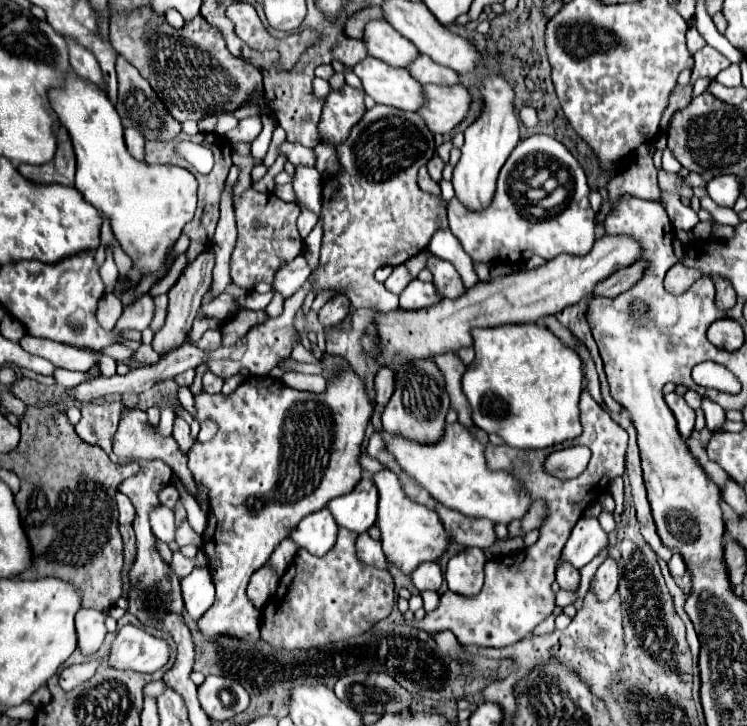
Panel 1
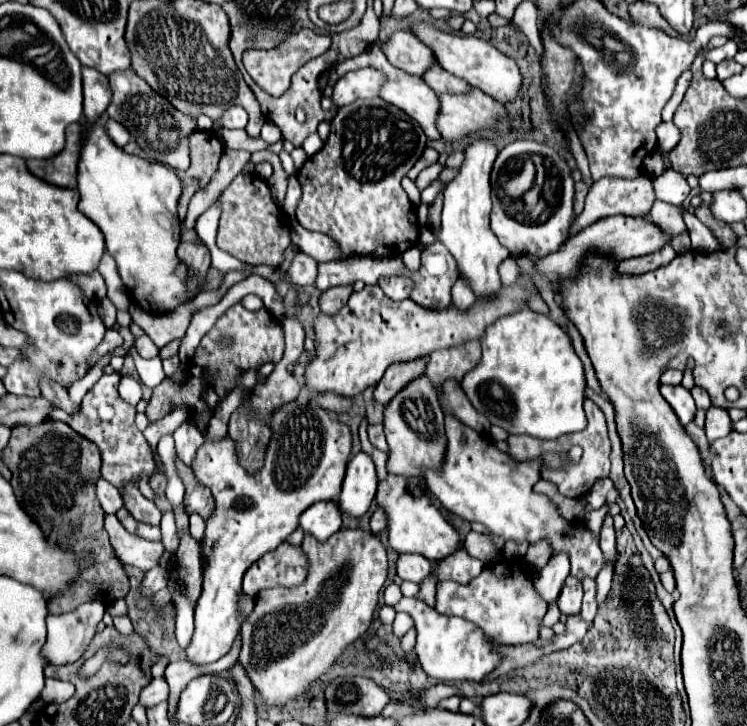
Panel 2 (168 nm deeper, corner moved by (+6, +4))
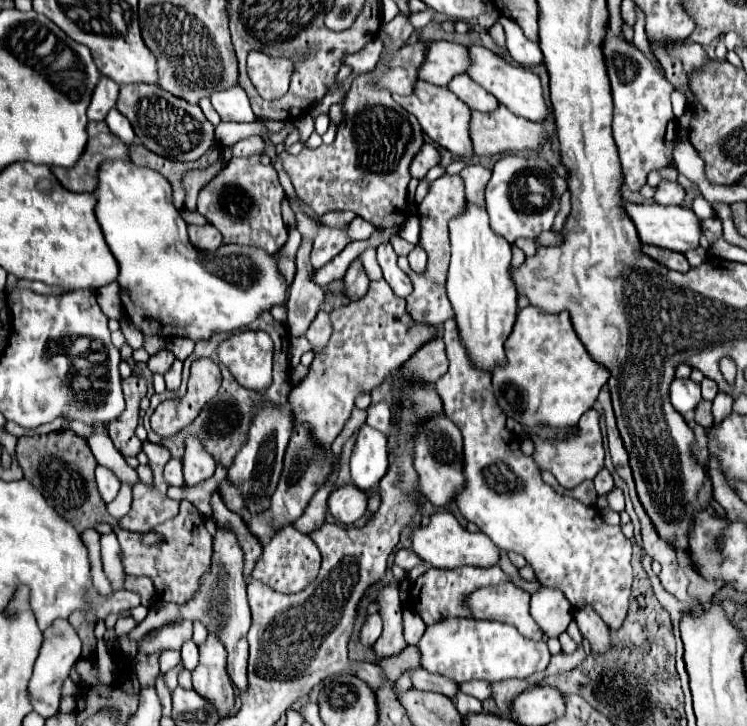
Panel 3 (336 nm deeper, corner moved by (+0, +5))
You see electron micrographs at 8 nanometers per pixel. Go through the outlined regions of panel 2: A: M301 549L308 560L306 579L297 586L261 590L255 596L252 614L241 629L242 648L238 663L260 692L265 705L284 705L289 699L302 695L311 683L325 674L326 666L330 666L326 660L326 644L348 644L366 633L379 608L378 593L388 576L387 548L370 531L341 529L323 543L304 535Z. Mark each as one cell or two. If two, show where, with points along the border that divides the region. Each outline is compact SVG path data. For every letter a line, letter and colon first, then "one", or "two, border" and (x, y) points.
A: one

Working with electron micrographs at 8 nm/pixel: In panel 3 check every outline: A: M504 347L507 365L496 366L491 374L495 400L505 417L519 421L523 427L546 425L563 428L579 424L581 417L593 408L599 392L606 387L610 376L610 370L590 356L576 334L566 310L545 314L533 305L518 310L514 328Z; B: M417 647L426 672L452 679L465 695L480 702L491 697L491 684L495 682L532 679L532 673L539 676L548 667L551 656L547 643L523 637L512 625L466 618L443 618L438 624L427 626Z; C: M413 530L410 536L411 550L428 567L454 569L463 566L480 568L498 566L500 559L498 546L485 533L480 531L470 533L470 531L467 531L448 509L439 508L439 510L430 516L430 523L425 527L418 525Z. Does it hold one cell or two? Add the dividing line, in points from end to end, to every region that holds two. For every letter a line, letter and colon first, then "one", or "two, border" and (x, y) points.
A: one
B: two, border (459, 684), (472, 679), (484, 680), (490, 684)
C: one

